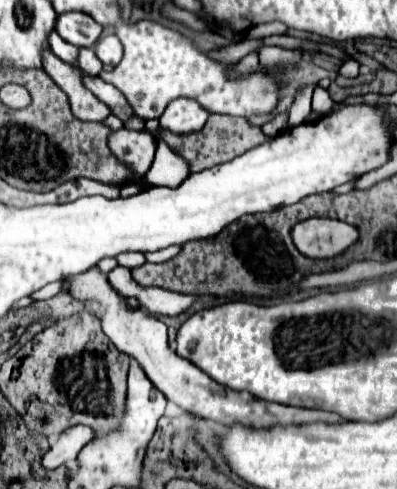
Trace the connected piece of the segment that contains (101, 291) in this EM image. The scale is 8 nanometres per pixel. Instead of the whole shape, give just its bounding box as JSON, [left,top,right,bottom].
[68,268,342,426]

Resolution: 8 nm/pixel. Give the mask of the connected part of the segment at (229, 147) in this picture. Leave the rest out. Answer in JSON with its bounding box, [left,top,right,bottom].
[158,114,272,172]

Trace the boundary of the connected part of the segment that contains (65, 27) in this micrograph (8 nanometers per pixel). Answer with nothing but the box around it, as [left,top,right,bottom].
[56,12,102,48]

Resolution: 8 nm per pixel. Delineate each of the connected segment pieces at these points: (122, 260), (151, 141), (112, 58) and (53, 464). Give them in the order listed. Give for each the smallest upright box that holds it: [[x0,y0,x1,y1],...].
[[116,252,146,268],[110,128,156,176],[92,36,122,66],[42,424,94,468]]

